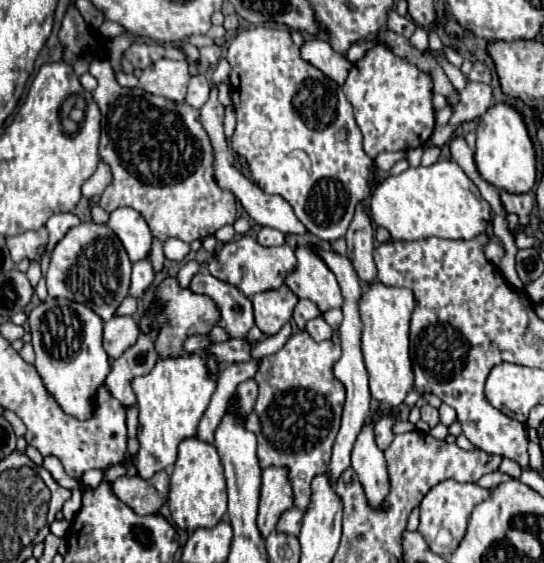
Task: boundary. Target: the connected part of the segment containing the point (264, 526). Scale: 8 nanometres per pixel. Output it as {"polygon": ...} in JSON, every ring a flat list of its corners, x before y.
{"polygon":[[266,467,262,471,260,487,260,509,258,509,258,529,266,539,276,527,278,517,292,507,292,489,286,481,286,469]]}

